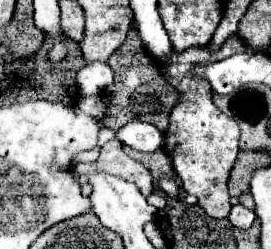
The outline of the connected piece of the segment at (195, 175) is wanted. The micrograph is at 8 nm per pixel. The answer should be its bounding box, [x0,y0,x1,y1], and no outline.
[159,35,251,219]

